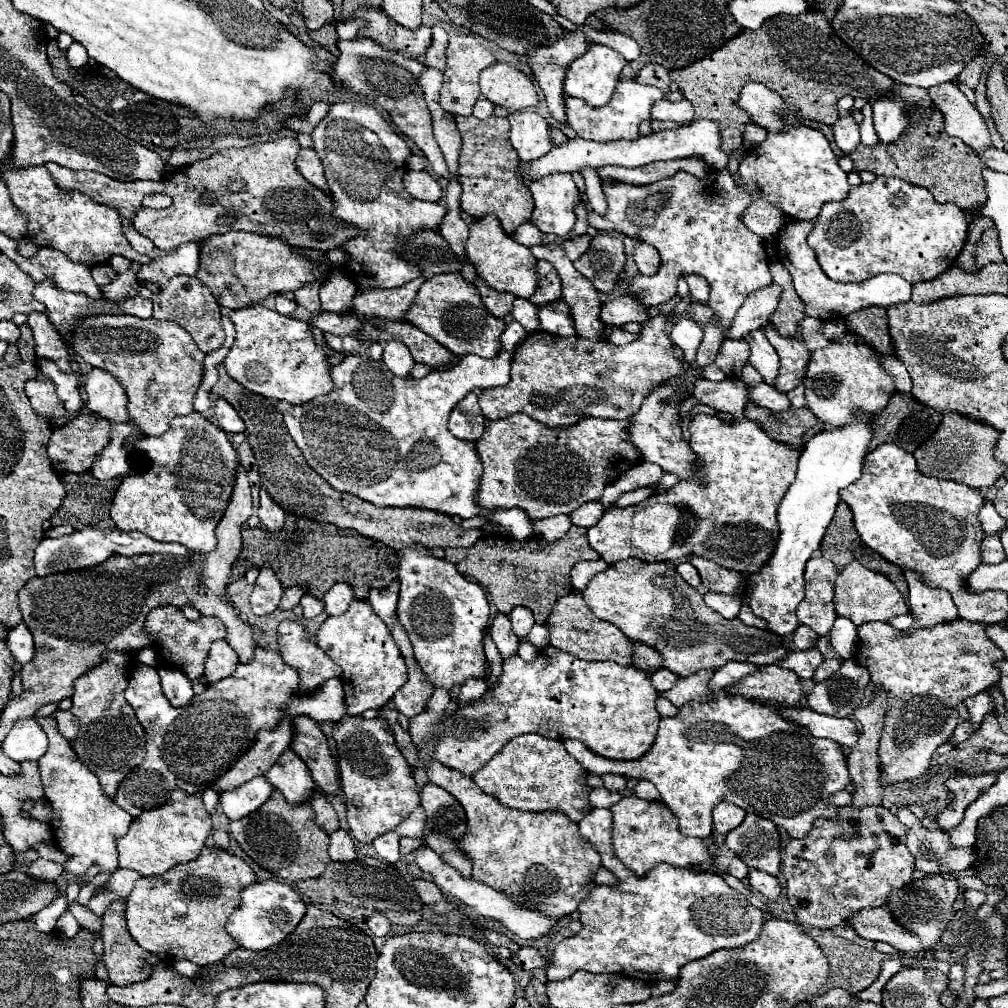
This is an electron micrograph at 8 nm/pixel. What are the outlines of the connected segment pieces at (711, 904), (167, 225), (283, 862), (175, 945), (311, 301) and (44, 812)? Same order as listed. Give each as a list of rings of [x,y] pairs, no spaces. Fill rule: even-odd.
[[[594,809],[578,825],[580,825],[580,833],[598,847],[602,855],[602,865],[616,875],[618,883],[610,887],[602,887],[602,885],[592,887],[588,897],[580,903],[578,911],[580,911],[582,929],[572,939],[564,939],[556,945],[550,967],[546,967],[548,981],[564,981],[580,969],[590,973],[618,973],[626,977],[640,975],[638,979],[644,979],[648,983],[654,983],[656,979],[674,981],[678,979],[680,967],[684,967],[686,963],[694,959],[702,959],[718,949],[742,947],[758,939],[760,929],[764,925],[764,913],[754,905],[750,905],[746,895],[732,889],[722,875],[658,863],[658,867],[650,869],[650,873],[638,879],[614,853],[610,809]]]
[[[282,137],[270,143],[256,143],[244,149],[226,149],[204,161],[178,167],[162,181],[122,183],[94,171],[74,171],[56,163],[48,163],[46,167],[58,187],[80,189],[88,197],[108,207],[122,207],[124,197],[168,193],[174,199],[172,207],[162,211],[141,207],[133,220],[135,229],[162,251],[174,251],[182,243],[198,243],[208,235],[234,229],[286,239],[292,247],[318,249],[328,253],[330,249],[336,249],[354,239],[360,231],[354,225],[336,219],[332,197],[302,179],[296,169],[298,151],[300,145],[292,137]]]
[[[272,791],[264,807],[256,809],[244,819],[230,821],[230,833],[262,869],[276,875],[280,881],[304,881],[310,877],[320,877],[330,863],[328,855],[328,833],[316,827],[312,805],[300,803],[298,811],[288,807],[288,801],[280,791]]]
[[[204,847],[198,859],[188,861],[184,865],[174,865],[164,875],[140,877],[136,881],[136,885],[128,897],[128,903],[126,903],[128,931],[142,949],[160,955],[170,965],[174,965],[176,961],[182,961],[182,959],[188,959],[196,965],[218,963],[230,951],[240,947],[240,943],[232,935],[228,935],[226,921],[240,905],[240,891],[244,887],[248,887],[250,883],[256,883],[256,873],[242,857],[236,857],[222,849]]]
[[[314,283],[314,285],[312,285],[312,291],[296,291],[296,293],[294,293],[294,295],[296,295],[296,303],[302,305],[304,309],[308,309],[308,311],[312,311],[312,313],[318,315],[318,313],[322,311],[320,299],[318,299],[320,287],[322,287],[322,283]]]
[[[46,800],[35,802],[33,808],[30,810],[30,817],[37,819],[41,822],[50,823],[52,820],[52,809],[50,803]]]

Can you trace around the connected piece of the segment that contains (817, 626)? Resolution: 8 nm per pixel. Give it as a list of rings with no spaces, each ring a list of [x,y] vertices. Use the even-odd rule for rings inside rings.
[[[816,555],[808,559],[806,565],[806,597],[796,609],[796,617],[802,625],[808,625],[818,637],[830,639],[830,629],[836,619],[834,611],[834,581],[836,581],[836,567],[832,561]]]

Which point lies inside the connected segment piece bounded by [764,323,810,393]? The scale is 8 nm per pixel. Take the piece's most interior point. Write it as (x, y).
(793, 356)

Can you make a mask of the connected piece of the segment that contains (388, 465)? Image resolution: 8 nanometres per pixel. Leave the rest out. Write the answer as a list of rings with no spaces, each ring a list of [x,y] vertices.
[[[512,321],[504,327],[502,335],[500,335],[500,353],[494,357],[494,359],[482,359],[482,357],[476,357],[476,355],[464,355],[460,357],[460,361],[450,367],[448,371],[432,371],[430,375],[426,375],[422,381],[414,381],[412,377],[396,377],[392,375],[392,371],[382,363],[382,361],[372,361],[368,357],[360,357],[360,355],[346,355],[342,363],[334,365],[332,367],[332,375],[334,375],[334,391],[328,393],[328,395],[322,395],[322,397],[316,397],[304,405],[290,405],[290,403],[284,403],[280,401],[278,403],[278,409],[282,411],[284,415],[284,423],[286,423],[286,429],[290,433],[290,437],[294,439],[294,443],[298,445],[298,449],[304,453],[308,465],[318,473],[322,475],[334,489],[338,491],[344,491],[344,493],[352,493],[364,501],[370,501],[374,505],[380,505],[380,507],[424,507],[424,509],[432,509],[432,511],[440,511],[440,513],[446,513],[446,515],[460,515],[462,519],[466,517],[476,517],[478,513],[480,515],[486,515],[486,519],[490,519],[492,523],[498,523],[502,527],[506,527],[510,531],[510,535],[518,541],[524,541],[532,535],[532,521],[528,519],[528,515],[524,515],[522,511],[496,511],[496,515],[492,515],[490,511],[482,511],[480,505],[474,501],[474,495],[476,495],[476,487],[480,485],[480,459],[476,455],[476,447],[474,443],[464,443],[460,439],[456,439],[452,433],[448,433],[448,415],[452,411],[452,407],[462,399],[466,397],[468,391],[474,391],[476,387],[482,387],[482,389],[488,389],[488,387],[498,387],[498,385],[506,385],[510,381],[510,361],[512,361],[512,353],[514,353],[514,345],[518,345],[522,339],[526,337],[526,331],[524,327],[518,323],[518,321]]]

